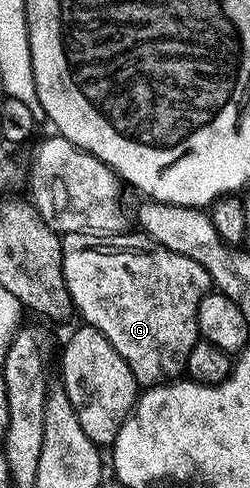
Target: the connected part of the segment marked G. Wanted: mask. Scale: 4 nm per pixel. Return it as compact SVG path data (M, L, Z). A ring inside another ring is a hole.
M131 232L62 234L63 274L65 275L65 283L69 287L71 304L77 310L78 316L80 313L83 316L82 320L86 324L95 326L101 331L101 335L105 335L105 339L109 339L109 343L113 343L117 355L121 355L121 359L125 359L125 363L129 363L129 367L133 371L135 378L139 380L140 386L154 387L178 378L186 370L189 351L193 351L193 347L201 340L198 327L198 305L212 288L211 277L205 271L205 267L201 267L201 263L197 263L185 255L177 255L177 251L169 251L169 247L157 243L152 237L146 236L142 232Z

